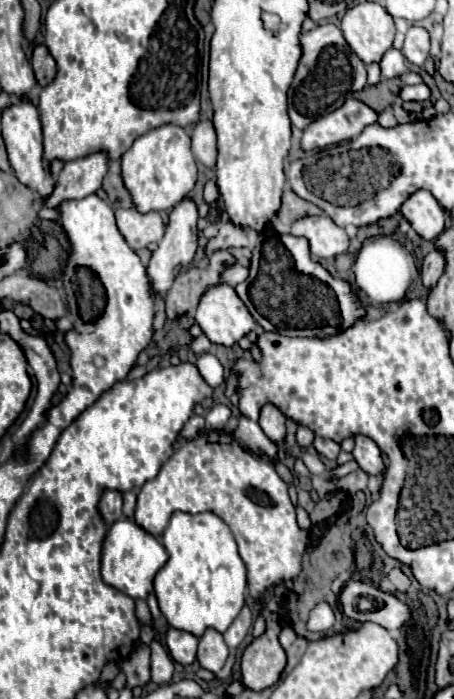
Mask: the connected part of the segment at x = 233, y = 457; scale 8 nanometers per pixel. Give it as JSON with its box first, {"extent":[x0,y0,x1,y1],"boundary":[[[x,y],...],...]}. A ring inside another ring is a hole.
{"extent":[134,431,308,599],"boundary":[[[204,431],[174,451],[160,473],[140,489],[134,521],[160,539],[174,511],[210,511],[230,527],[238,543],[238,553],[248,569],[248,593],[256,599],[280,581],[296,579],[302,571],[308,533],[300,529],[296,521],[288,485],[270,463],[262,461],[258,455],[254,457],[254,453],[244,449],[228,433]]]}

